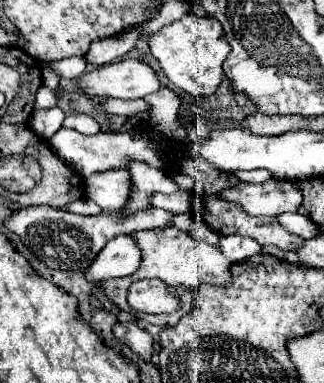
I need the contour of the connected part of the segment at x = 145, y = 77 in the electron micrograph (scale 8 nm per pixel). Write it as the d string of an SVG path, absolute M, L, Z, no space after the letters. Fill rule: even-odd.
M122 59L114 65L96 67L78 79L78 87L88 97L142 99L160 89L156 73L142 61Z

